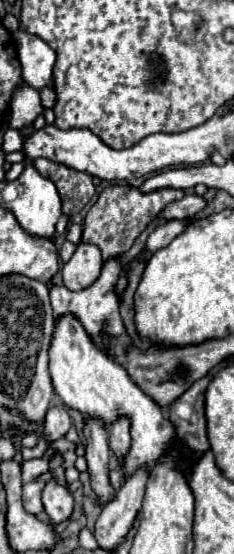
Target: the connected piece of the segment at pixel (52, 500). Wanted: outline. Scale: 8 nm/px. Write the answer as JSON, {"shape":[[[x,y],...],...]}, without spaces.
{"shape":[[[51,476],[49,484],[45,484],[41,496],[43,496],[45,512],[49,514],[49,518],[51,518],[53,524],[69,520],[69,516],[73,514],[75,500],[73,500],[71,492],[55,480],[55,476]]]}

